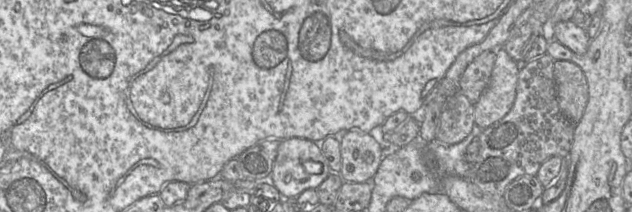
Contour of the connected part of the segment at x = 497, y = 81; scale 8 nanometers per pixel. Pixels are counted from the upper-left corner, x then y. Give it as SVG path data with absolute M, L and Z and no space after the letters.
M503 48L490 51L496 52L490 81L474 104L474 121L482 129L501 120L511 110L519 74L516 61Z

